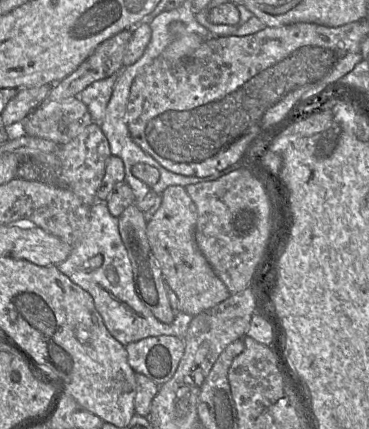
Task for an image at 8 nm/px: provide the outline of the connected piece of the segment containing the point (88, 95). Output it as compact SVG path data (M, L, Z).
M120 71L106 79L93 82L76 96L87 106L93 123L99 126L104 120L106 107L119 77Z

